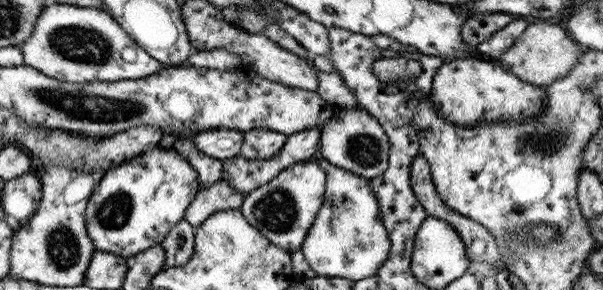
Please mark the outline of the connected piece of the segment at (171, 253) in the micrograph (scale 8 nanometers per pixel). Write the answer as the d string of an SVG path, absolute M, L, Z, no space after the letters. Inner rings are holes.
M183 219L178 220L159 242L163 250L163 270L184 266L193 251L194 227Z

